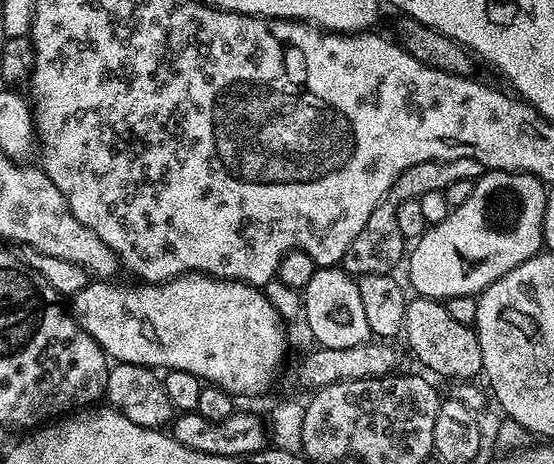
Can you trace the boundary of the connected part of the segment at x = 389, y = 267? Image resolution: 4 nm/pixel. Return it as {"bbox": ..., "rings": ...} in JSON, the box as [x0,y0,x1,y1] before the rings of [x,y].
{"bbox":[342,160,484,276],"rings":[[[430,160],[422,164],[414,164],[412,168],[406,168],[386,192],[382,204],[374,208],[374,213],[370,215],[370,220],[366,220],[362,232],[354,236],[354,244],[346,248],[342,269],[351,276],[392,274],[395,266],[399,262],[401,265],[406,258],[406,239],[402,236],[402,232],[398,232],[398,216],[396,215],[398,204],[406,200],[419,200],[426,192],[444,191],[450,188],[450,184],[458,184],[458,180],[475,182],[477,178],[484,175],[484,171],[484,166],[478,164],[478,160]]]}

